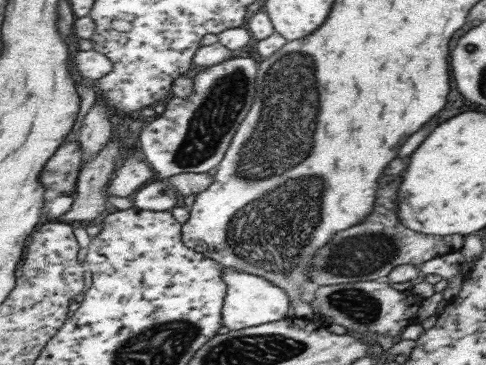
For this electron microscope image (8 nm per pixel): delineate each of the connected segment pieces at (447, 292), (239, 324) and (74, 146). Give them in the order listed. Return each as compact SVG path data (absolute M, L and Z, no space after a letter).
M459 252L455 254L447 254L447 256L438 256L431 260L426 260L417 265L416 268L419 272L423 272L425 276L427 274L437 274L441 276L443 280L447 280L445 289L441 291L443 299L447 301L451 297L455 296L461 288L461 282L463 279L463 272L461 272L461 266L463 266L463 256Z
M224 268L225 283L228 284L228 295L224 304L224 326L229 330L243 330L260 324L277 322L289 317L292 298L287 290L279 288L271 280L265 280L256 273L241 272L237 268Z
M79 140L66 142L55 152L41 175L42 184L52 194L73 194L81 172L85 151Z

